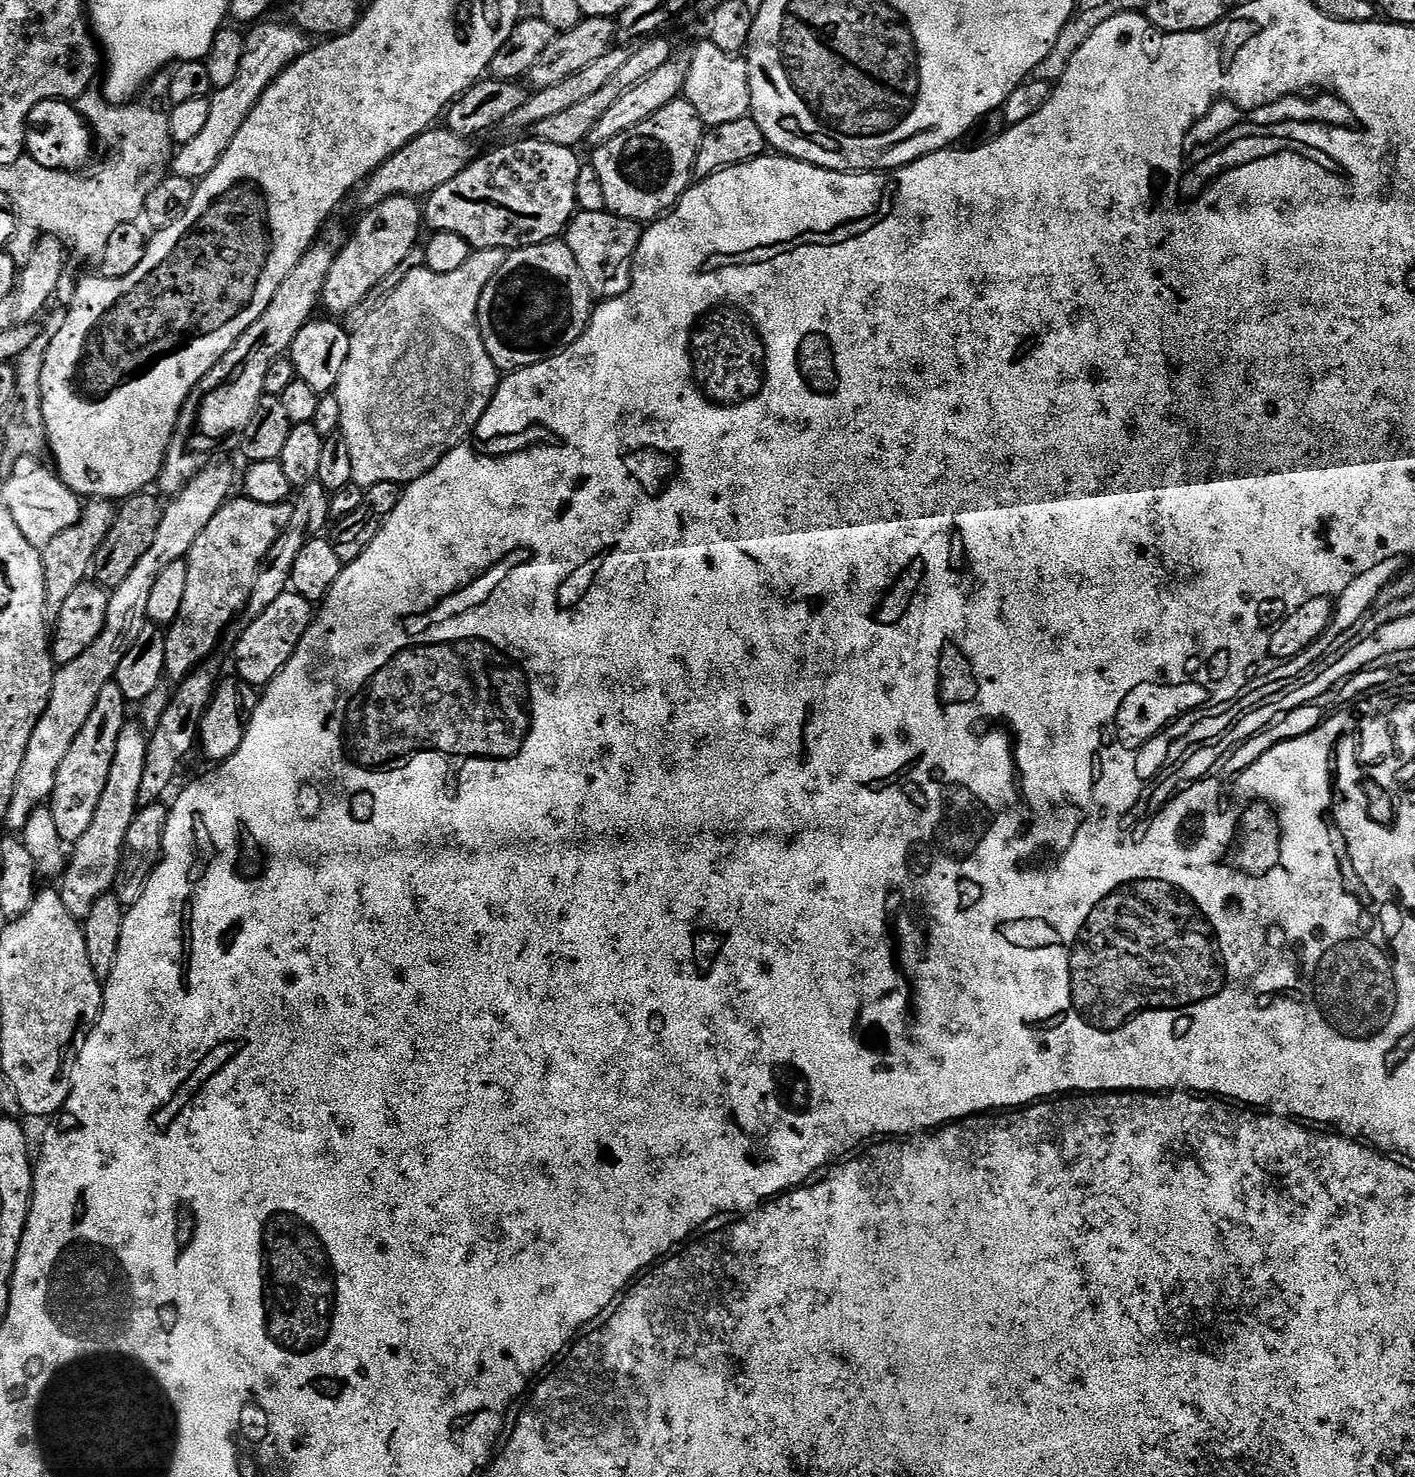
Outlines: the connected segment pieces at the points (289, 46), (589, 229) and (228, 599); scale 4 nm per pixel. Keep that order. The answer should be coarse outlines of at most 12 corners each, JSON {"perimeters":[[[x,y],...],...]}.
{"perimeters":[[[261,22],[244,38],[238,78],[210,97],[210,118],[179,145],[171,171],[201,181],[264,91],[309,37]],[[577,211],[562,240],[597,301],[628,292],[641,225]],[[232,498],[187,554],[166,672],[205,663],[243,613],[291,503]]]}

